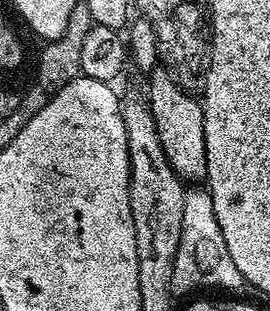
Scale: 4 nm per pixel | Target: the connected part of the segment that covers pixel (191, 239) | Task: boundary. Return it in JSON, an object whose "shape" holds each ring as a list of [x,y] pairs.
{"shape":[[[188,190],[184,197],[184,220],[181,222],[180,244],[177,245],[175,264],[173,265],[172,285],[176,292],[195,291],[198,287],[220,287],[220,292],[238,292],[243,282],[241,269],[233,265],[221,225],[213,213],[211,192]]]}

